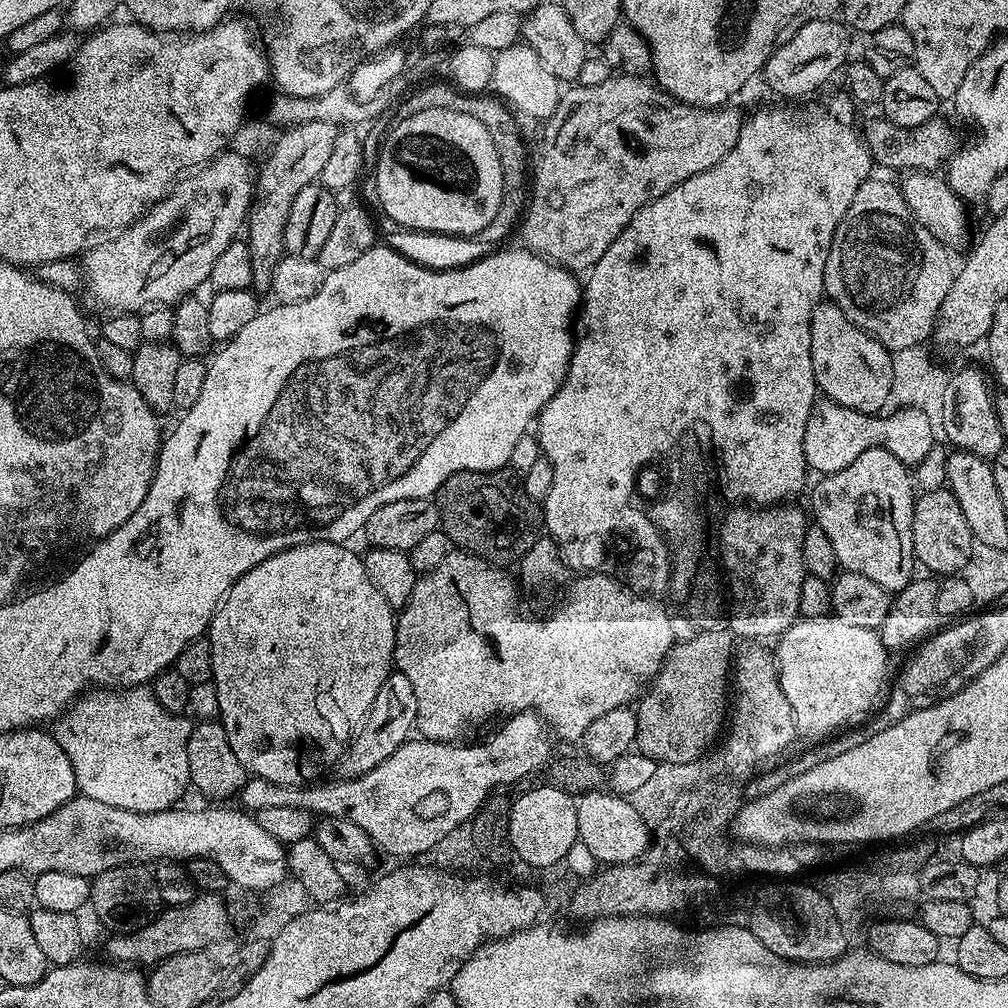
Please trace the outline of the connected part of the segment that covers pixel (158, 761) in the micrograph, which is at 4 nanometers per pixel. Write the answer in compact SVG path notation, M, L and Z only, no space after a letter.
M151 687L108 690L103 694L79 697L55 721L54 735L58 746L66 752L66 758L70 758L79 795L94 798L94 802L102 802L118 810L164 812L175 807L181 801L180 795L190 788L190 762L186 758L186 746L194 724L188 718L184 714L162 710Z

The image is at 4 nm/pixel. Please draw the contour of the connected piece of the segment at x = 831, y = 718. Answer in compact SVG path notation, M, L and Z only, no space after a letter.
M831 614L806 616L791 624L775 644L776 673L780 676L782 694L786 694L786 702L790 702L796 731L801 737L831 737L841 730L859 725L873 711L872 703L875 702L876 695L884 684L884 675L888 672L888 656L890 656L889 649L885 648L877 629L849 626L847 622L842 622L842 618Z

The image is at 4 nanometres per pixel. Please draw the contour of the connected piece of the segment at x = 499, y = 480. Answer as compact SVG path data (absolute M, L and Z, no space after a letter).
M497 470L494 472L455 472L450 478L446 478L446 482L440 488L438 493L438 507L440 509L440 528L452 539L453 545L457 549L465 552L471 552L473 556L479 556L481 560L495 564L497 566L515 565L526 554L526 550L530 550L530 546L534 546L534 542L542 535L542 508L535 500L531 500L529 496L524 493L523 487L511 484L510 481L504 477L503 471Z

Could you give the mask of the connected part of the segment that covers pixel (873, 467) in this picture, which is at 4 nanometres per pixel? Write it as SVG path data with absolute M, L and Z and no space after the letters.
M871 448L866 454L858 454L850 466L817 480L811 515L814 523L826 530L837 565L845 572L878 582L889 594L901 592L914 579L912 519L916 496L909 469L885 448Z

